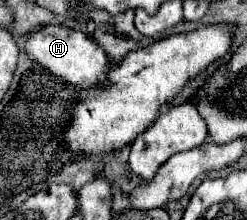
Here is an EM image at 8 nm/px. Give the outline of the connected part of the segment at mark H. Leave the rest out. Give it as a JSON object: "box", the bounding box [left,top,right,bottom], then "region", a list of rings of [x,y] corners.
{"box":[26,25,110,89],"region":[[[48,25],[32,33],[26,43],[26,53],[30,55],[30,59],[46,67],[50,73],[82,89],[88,89],[106,81],[106,75],[110,71],[110,57],[106,55],[106,51],[98,43],[94,43],[86,33],[64,25]]]}

